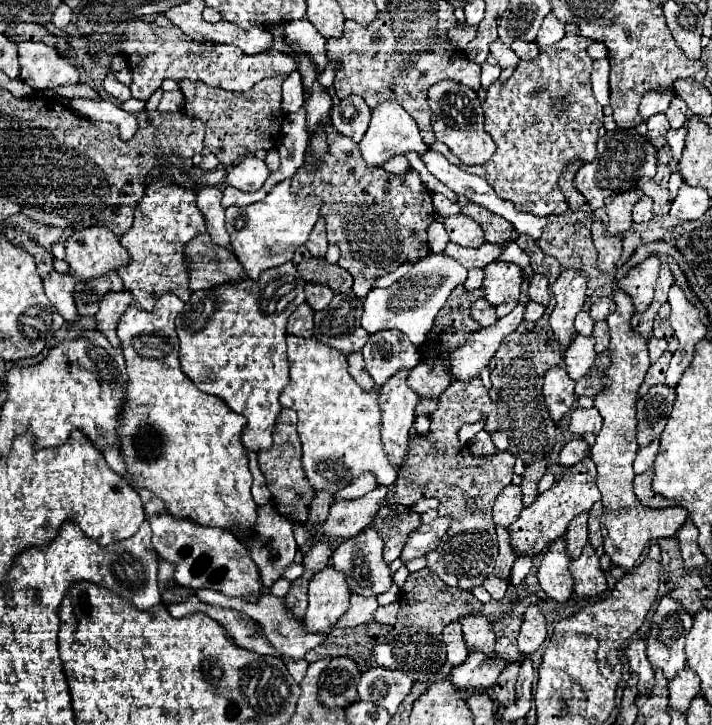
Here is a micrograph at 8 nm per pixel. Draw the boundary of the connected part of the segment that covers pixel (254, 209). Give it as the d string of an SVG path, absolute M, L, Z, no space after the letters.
M284 179L262 201L248 207L228 207L226 229L232 237L234 253L244 265L248 277L256 281L262 271L292 261L294 251L308 241L310 231L320 217L322 205L324 201L318 195L294 195L290 179Z

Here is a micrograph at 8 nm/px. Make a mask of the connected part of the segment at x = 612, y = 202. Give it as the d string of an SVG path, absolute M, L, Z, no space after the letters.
M628 191L626 195L616 195L606 199L606 213L610 217L608 233L610 235L622 235L632 227L632 207L640 199L638 191Z

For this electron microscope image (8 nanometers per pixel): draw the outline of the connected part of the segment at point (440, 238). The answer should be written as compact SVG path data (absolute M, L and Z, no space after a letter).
M434 221L430 227L428 227L428 245L430 245L430 251L432 253L440 253L444 249L444 245L448 243L448 235L446 235L446 229L440 221Z

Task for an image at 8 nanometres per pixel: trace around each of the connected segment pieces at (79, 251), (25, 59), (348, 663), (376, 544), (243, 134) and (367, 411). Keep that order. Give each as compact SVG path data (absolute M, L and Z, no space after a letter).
M88 227L76 231L66 241L66 261L70 275L86 281L118 271L118 267L128 263L128 255L112 231L106 231L106 227Z
M22 41L18 45L20 79L32 89L56 89L60 85L78 83L76 67L66 61L56 47Z
M334 657L320 675L318 697L322 705L328 709L350 707L354 701L358 701L358 681L360 671L356 663L350 657Z
M368 527L362 533L358 533L354 539L342 541L338 545L338 549L334 551L332 567L346 575L346 583L352 593L358 593L362 597L376 597L390 589L392 573L390 573L388 565L382 561L382 547L384 547L382 539L374 531L374 527Z
M282 75L266 77L250 91L232 93L218 87L210 87L202 81L180 81L180 89L186 97L184 113L194 115L206 123L206 139L202 153L218 155L222 165L234 165L236 159L256 153L258 149L272 149L282 125Z
M288 335L288 361L290 361L290 383L280 395L280 405L298 413L298 435L302 441L302 467L314 491L334 493L350 485L358 475L372 473L378 485L390 487L396 481L396 471L388 463L380 441L380 411L378 391L362 391L348 373L346 355L338 349L318 343L318 339L302 339Z

